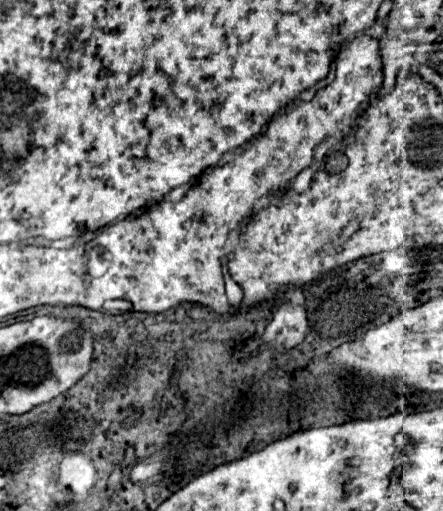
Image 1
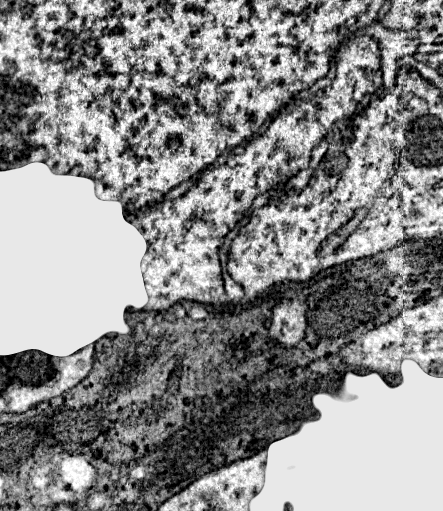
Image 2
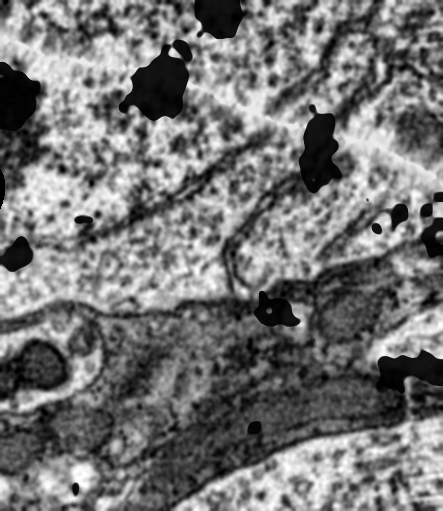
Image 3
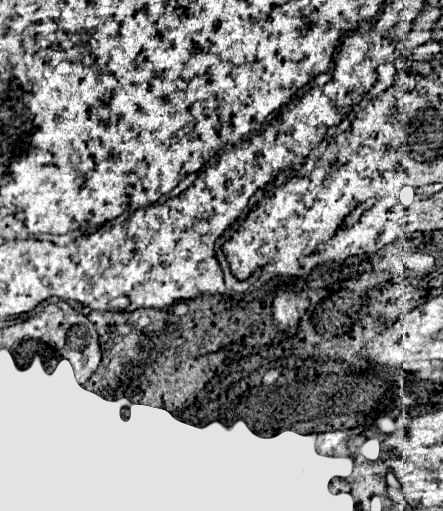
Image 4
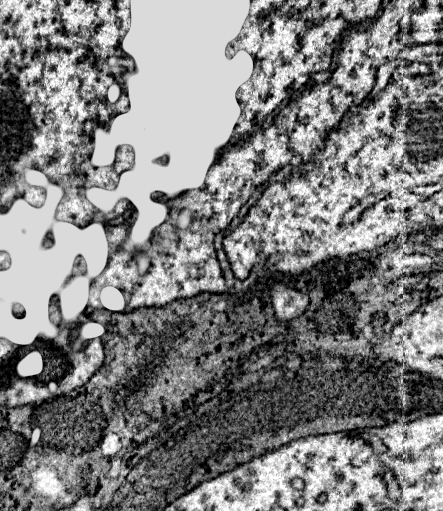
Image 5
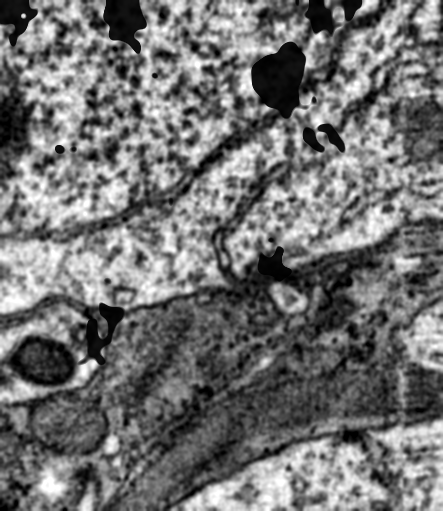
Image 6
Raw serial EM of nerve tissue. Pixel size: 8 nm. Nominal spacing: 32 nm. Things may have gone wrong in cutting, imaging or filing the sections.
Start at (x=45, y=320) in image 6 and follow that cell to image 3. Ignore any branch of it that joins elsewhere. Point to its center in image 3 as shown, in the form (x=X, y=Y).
(x=33, y=367)

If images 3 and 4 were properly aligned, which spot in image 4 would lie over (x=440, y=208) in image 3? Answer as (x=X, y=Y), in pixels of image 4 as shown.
(x=432, y=206)

